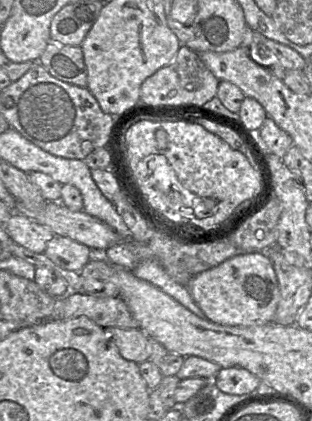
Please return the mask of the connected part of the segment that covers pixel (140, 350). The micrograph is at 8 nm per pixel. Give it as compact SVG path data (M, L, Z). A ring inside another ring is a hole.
M104 328L108 338L115 342L121 356L128 360L140 364L149 360L150 344L148 335L140 328Z

